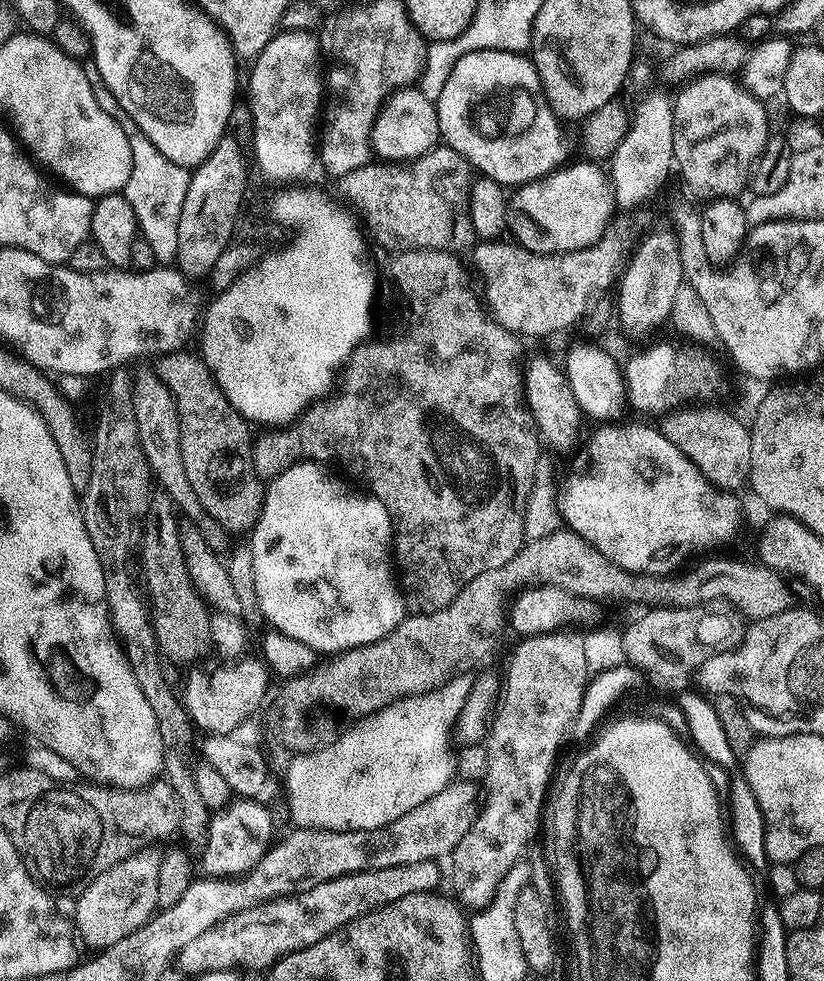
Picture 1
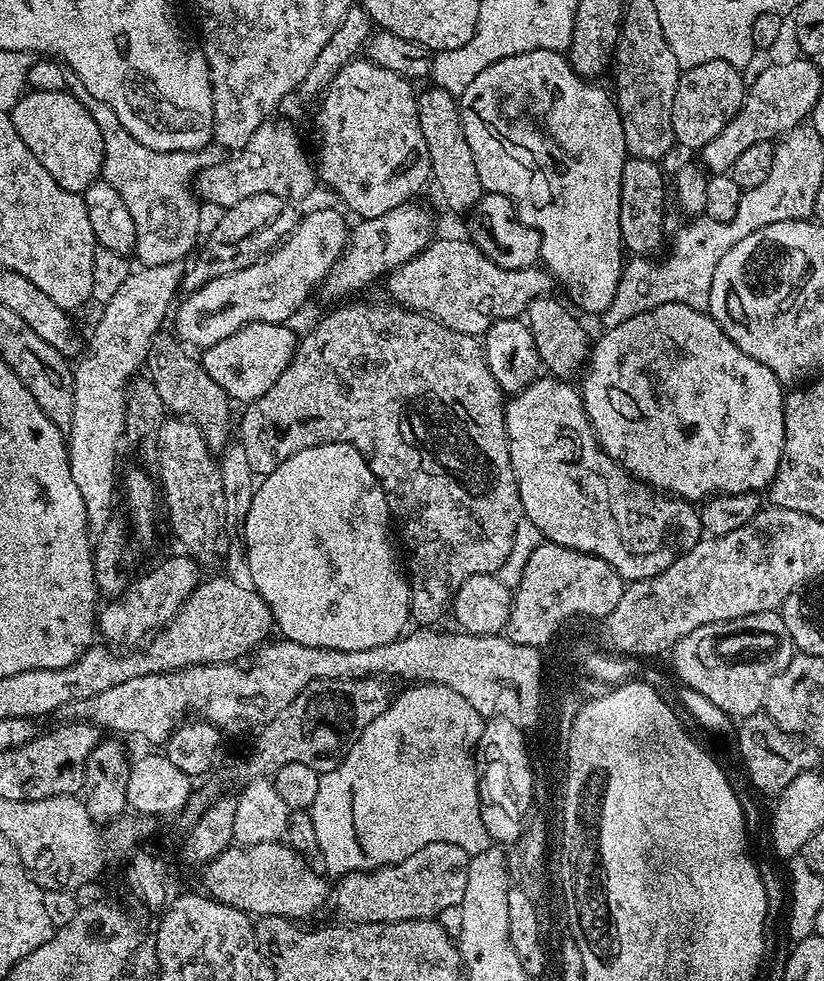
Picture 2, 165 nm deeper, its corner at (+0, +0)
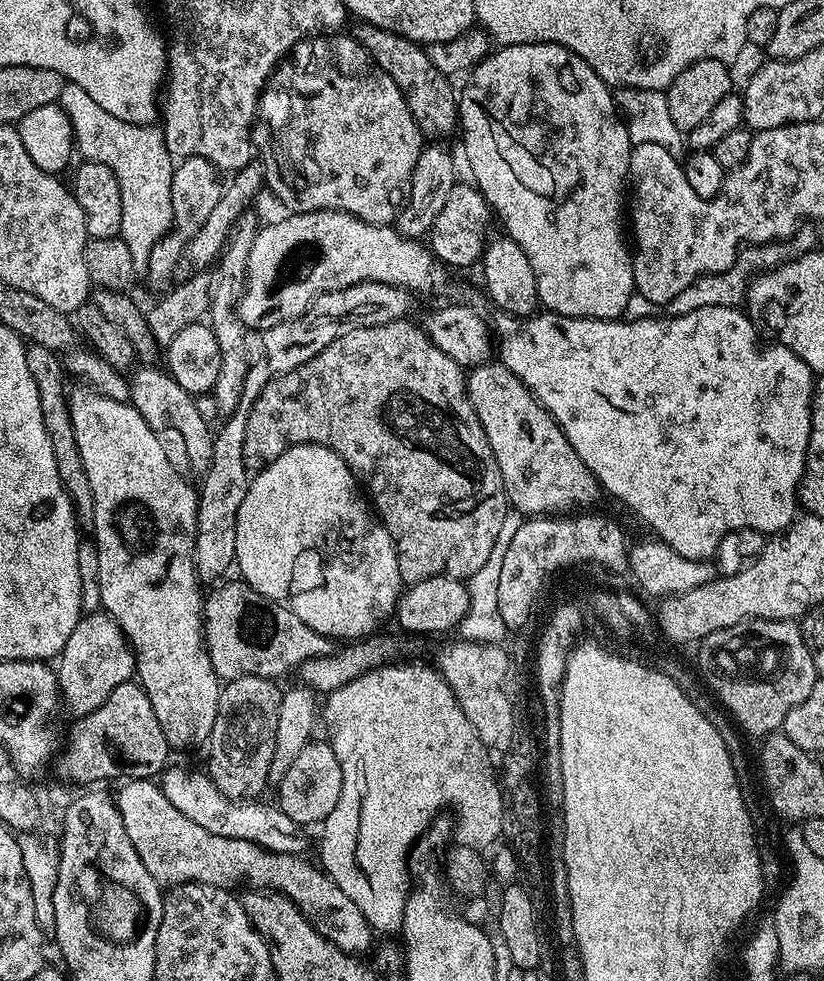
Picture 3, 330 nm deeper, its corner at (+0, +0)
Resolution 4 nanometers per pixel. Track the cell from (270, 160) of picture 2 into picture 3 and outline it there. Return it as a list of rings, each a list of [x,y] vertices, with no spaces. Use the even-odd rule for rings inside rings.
[[[197,156],[185,157],[179,161],[173,169],[171,180],[171,212],[172,229],[159,240],[150,252],[146,276],[154,282],[160,282],[166,279],[177,266],[181,263],[184,255],[184,247],[198,234],[211,211],[220,200],[223,192],[221,182],[216,180],[218,170],[207,162],[204,158]]]

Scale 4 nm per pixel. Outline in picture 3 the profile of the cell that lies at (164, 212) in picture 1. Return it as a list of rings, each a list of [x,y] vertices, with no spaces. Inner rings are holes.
[[[65,83],[58,103],[72,123],[75,151],[79,155],[81,152],[87,162],[98,162],[114,170],[114,178],[118,178],[118,190],[122,190],[122,226],[119,237],[126,242],[126,247],[134,258],[134,270],[138,274],[143,273],[155,244],[172,229],[171,180],[174,158],[168,152],[163,131],[156,126],[131,124],[122,122],[122,118],[114,118],[114,114],[102,110],[102,106],[98,106],[98,102],[94,102],[94,98],[90,98],[90,94],[86,94],[86,90],[77,84]]]

